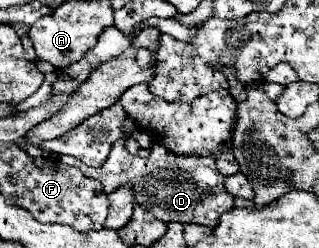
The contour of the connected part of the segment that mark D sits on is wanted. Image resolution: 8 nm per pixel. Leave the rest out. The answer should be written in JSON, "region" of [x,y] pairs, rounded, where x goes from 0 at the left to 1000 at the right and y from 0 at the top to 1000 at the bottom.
{"region":[[[373,565],[373,581],[348,597],[348,621],[329,645],[329,661],[310,677],[279,677],[223,629],[185,629],[185,645],[248,677],[273,718],[310,726],[335,782],[361,774],[379,750],[411,750],[423,782],[423,823],[480,855],[480,871],[517,903],[567,895],[674,919],[687,903],[687,879],[730,839],[730,790],[705,774],[705,718],[687,702],[661,637],[555,629],[511,589],[480,589],[461,637],[436,637],[398,621],[398,605],[386,597],[386,565]]]}

